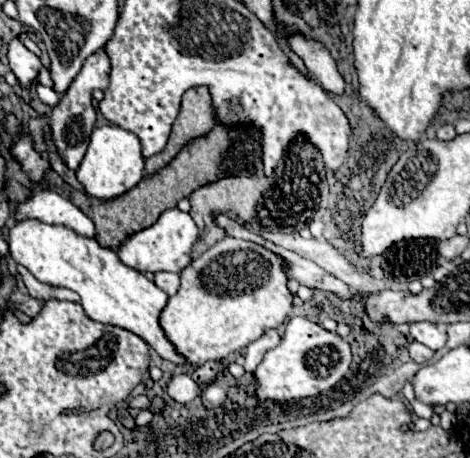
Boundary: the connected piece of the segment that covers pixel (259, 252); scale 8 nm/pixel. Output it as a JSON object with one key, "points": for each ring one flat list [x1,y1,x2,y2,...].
{"points":[[224,236,182,272,180,290,170,296,160,314,160,326,170,342,192,366,206,360,224,360,258,340,266,330,278,328,292,312,288,268,272,250]]}

